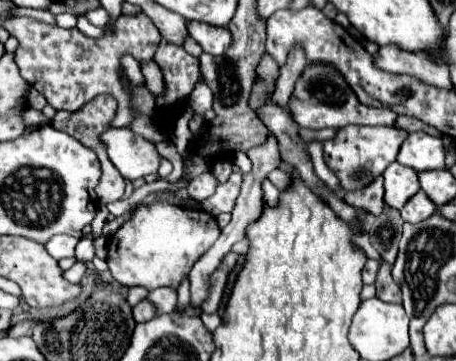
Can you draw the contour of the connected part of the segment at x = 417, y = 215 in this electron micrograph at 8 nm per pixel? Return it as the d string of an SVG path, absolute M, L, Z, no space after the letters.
M423 191L415 193L415 195L405 203L405 207L401 209L401 217L403 217L403 221L407 221L407 223L421 223L421 221L429 219L433 213L435 213L435 203L433 203Z

